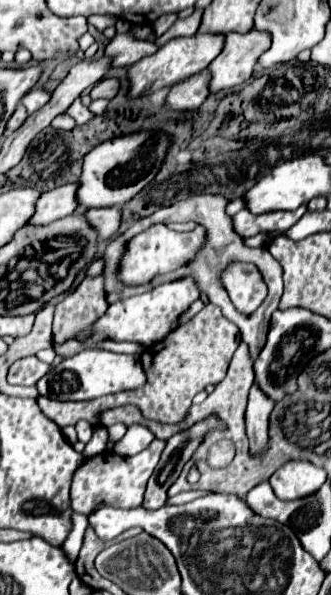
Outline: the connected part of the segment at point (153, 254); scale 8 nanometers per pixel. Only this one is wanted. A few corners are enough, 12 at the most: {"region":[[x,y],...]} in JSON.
{"region":[[150,224],[118,262],[124,286],[142,286],[192,262],[206,228]]}

